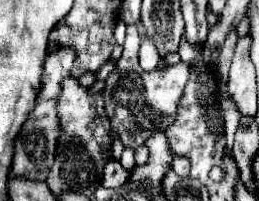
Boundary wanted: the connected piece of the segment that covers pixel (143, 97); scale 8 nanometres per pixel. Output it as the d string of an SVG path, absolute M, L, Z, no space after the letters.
M128 26L124 52L112 74L106 78L102 90L104 110L110 120L110 134L118 136L122 144L130 148L142 146L156 130L166 130L176 120L178 100L190 76L190 68L184 62L168 66L168 70L156 68L154 72L144 72L136 58L136 32L138 30L134 26Z

